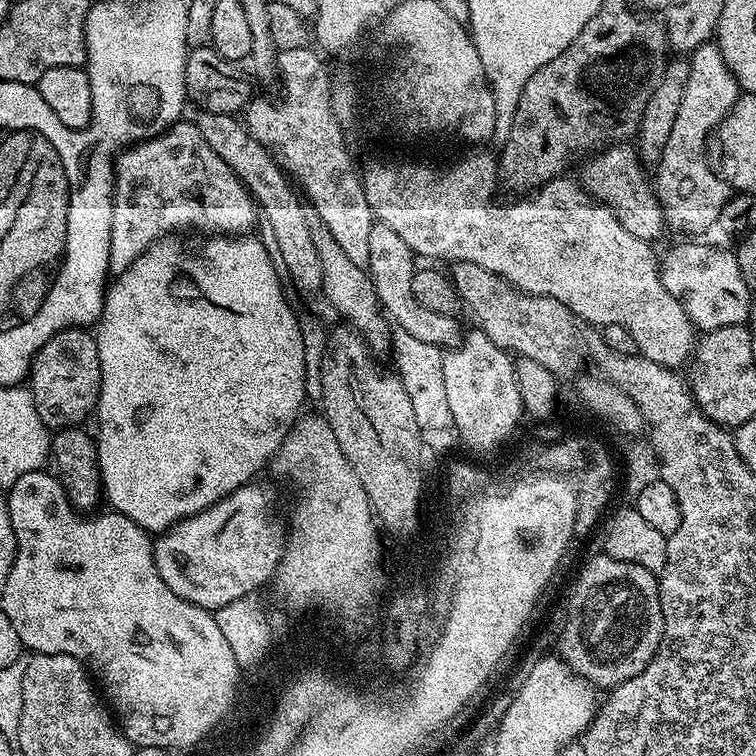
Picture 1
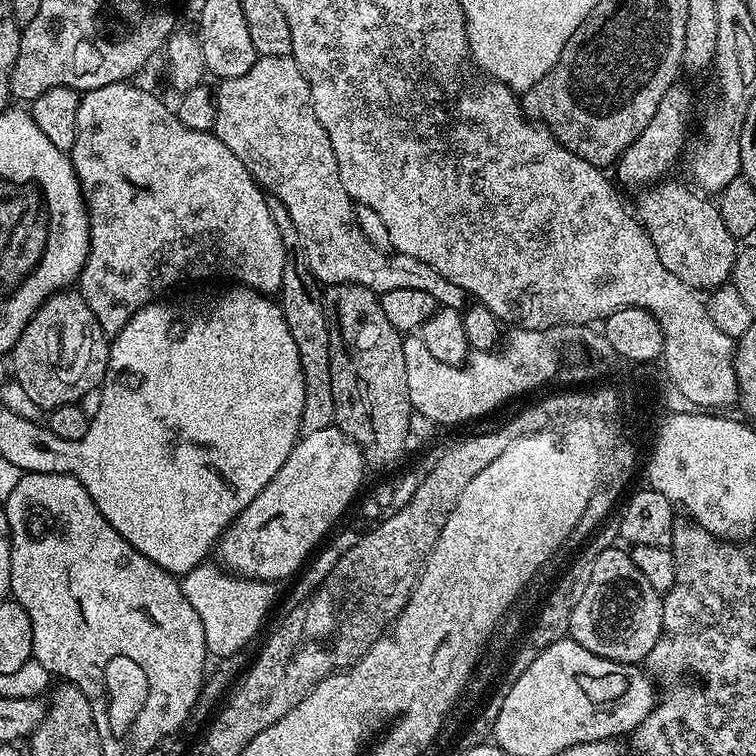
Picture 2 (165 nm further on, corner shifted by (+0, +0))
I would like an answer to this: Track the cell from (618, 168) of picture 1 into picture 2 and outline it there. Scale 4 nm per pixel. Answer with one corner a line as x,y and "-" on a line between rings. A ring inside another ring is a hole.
665,178
647,185
637,195
641,195
636,200
640,207
638,219
654,242
658,258
662,258
662,266
666,266
666,270
670,270
678,282
697,290
715,290
729,283
736,261
738,240
726,230
719,207
713,201
712,204
708,201
711,199
705,198
687,183
679,184
672,179

